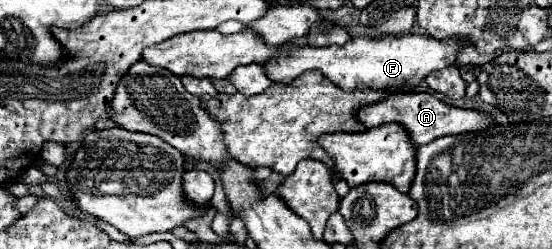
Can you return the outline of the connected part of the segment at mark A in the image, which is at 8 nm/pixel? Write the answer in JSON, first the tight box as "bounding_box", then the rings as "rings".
{"bounding_box":[357,92,495,146],"rings":[[[397,92],[391,94],[389,98],[365,106],[357,112],[357,118],[367,126],[367,128],[375,128],[387,122],[399,122],[405,124],[405,130],[411,134],[411,140],[421,146],[421,144],[429,144],[435,138],[441,136],[449,136],[449,134],[465,134],[465,132],[473,132],[473,130],[481,130],[481,128],[489,128],[495,126],[493,118],[481,110],[465,110],[465,108],[455,108],[455,106],[447,106],[445,102],[441,102],[437,96],[433,94],[417,94],[417,92]]]}

